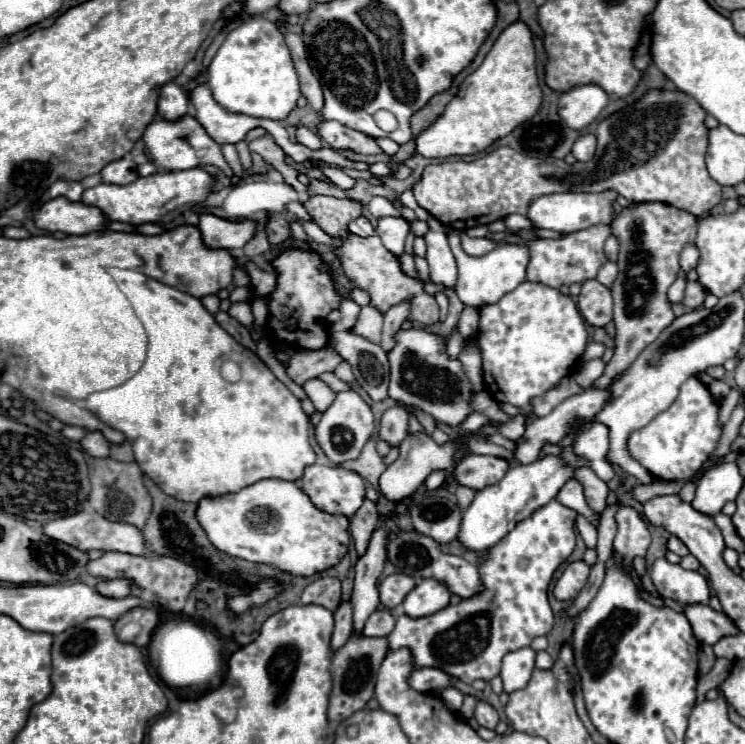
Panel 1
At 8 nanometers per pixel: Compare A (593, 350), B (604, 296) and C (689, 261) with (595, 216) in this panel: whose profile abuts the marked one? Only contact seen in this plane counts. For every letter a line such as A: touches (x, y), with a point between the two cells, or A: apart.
A: apart
B: apart
C: apart

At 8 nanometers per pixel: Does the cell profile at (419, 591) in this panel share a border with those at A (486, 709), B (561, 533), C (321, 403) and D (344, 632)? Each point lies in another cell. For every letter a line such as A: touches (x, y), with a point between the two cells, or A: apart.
A: apart
B: touches (426, 615)
C: apart
D: apart

